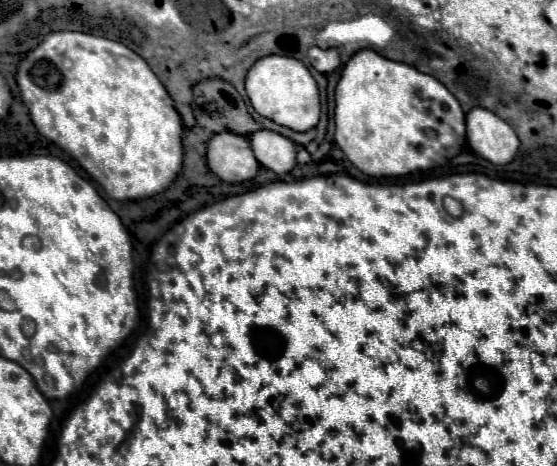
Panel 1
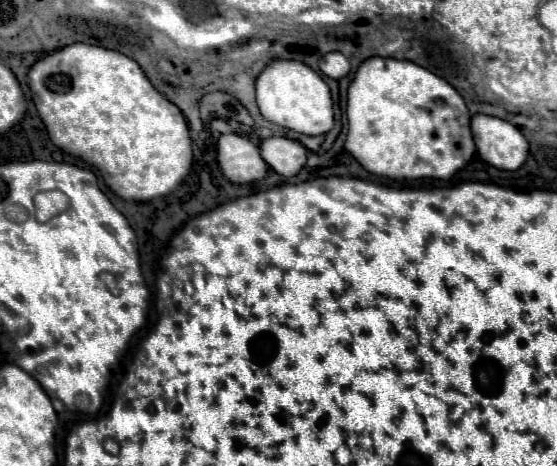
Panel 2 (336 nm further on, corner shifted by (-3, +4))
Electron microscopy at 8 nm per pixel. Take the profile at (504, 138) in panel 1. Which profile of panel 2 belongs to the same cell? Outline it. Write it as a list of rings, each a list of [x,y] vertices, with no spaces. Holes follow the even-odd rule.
[[[474,115],[472,117],[472,133],[478,155],[506,171],[516,171],[528,157],[528,141],[512,123],[490,117],[490,115]]]

